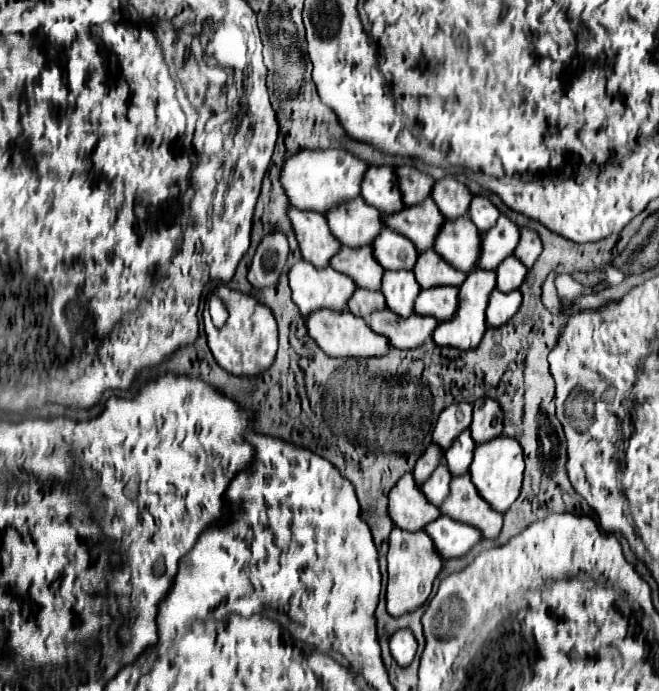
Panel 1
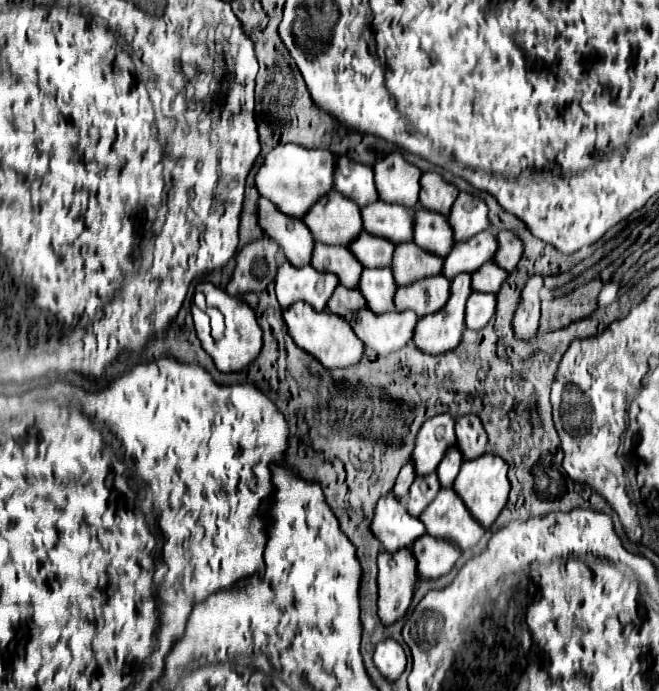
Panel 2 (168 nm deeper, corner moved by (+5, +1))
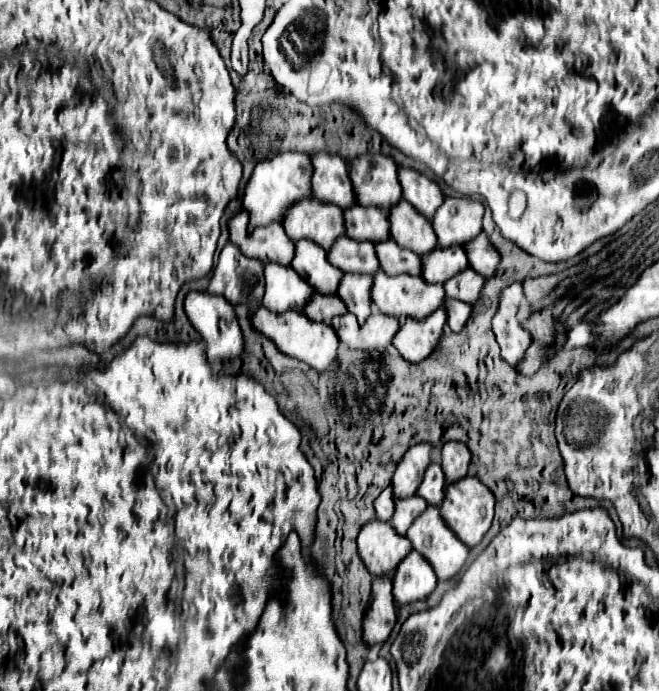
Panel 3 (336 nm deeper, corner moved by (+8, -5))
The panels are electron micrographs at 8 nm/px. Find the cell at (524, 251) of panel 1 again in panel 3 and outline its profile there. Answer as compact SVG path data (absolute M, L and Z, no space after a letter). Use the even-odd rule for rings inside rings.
M480 232L476 238L466 242L464 250L472 270L482 274L484 278L490 278L496 272L500 256L496 254L496 248L488 242L488 236L484 232Z

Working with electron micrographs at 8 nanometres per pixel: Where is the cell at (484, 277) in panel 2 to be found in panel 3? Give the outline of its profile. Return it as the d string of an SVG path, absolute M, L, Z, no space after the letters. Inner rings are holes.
M464 268L462 272L458 272L456 276L444 282L444 292L446 292L446 298L456 298L460 302L472 304L480 296L484 282L486 282L484 276L476 274L472 268Z

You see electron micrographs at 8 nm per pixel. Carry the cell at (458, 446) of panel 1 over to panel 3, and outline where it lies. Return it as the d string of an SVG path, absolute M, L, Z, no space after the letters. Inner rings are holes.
M430 464L424 472L420 486L416 488L416 496L424 498L428 506L440 506L444 498L444 472L440 464Z

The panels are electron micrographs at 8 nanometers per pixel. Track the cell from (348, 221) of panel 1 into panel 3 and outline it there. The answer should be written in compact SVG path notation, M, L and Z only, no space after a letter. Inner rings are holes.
M302 198L294 202L282 216L282 226L288 238L314 236L312 242L330 250L332 242L344 234L344 216L338 206Z

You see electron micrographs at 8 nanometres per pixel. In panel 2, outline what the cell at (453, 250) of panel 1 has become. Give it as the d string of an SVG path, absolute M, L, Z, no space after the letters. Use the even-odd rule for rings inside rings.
M425 208L415 214L415 240L413 242L419 244L423 250L433 252L443 258L455 246L455 238L453 238L449 220L443 214L431 212Z

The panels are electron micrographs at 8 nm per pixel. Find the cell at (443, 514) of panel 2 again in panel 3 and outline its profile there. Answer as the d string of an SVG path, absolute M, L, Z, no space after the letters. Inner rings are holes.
M426 508L408 528L406 538L412 548L432 566L438 582L456 576L466 558L468 548L444 526L438 508Z

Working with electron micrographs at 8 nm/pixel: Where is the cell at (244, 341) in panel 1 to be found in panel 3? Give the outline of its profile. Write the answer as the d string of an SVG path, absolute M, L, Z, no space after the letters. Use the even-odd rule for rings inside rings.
M192 290L192 292L186 294L184 312L186 312L188 320L192 322L192 326L206 340L206 346L208 346L206 354L208 354L210 362L214 362L214 360L230 360L230 358L236 358L240 354L240 350L242 350L242 332L240 332L240 326L236 322L236 312L234 312L230 302L224 302L224 298L212 296L208 292Z

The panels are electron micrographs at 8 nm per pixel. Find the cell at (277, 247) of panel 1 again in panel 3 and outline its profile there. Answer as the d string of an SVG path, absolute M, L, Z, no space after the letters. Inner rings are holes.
M226 244L206 292L224 296L232 306L252 300L260 302L264 294L264 264L256 262L256 258L246 258L236 246Z

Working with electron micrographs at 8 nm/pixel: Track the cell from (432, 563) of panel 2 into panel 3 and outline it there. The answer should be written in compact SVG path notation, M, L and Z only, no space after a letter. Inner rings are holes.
M410 552L392 576L392 594L398 604L412 604L418 600L426 600L436 588L436 574L422 562L420 554Z

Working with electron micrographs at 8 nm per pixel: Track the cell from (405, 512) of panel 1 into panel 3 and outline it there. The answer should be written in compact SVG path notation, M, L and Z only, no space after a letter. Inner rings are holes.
M368 522L358 534L358 554L372 576L394 574L410 550L408 538L396 534L388 522Z

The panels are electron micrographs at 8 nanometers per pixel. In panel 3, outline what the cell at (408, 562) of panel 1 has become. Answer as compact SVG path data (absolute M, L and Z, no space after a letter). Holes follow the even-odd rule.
M376 578L372 584L372 602L364 616L364 644L376 646L388 640L396 624L396 604L392 598L390 578Z

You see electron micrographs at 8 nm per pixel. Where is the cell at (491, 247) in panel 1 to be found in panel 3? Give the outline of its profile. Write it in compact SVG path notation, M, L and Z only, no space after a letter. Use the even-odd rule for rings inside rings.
M450 246L448 250L434 248L430 254L422 256L422 278L426 282L444 284L452 274L464 270L464 266L468 266L468 258L462 246Z

